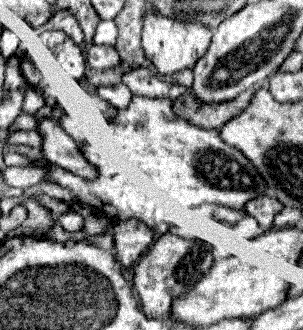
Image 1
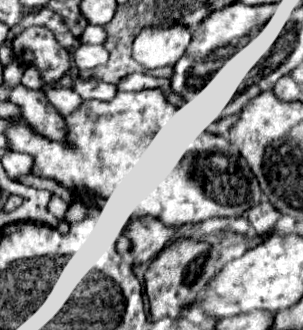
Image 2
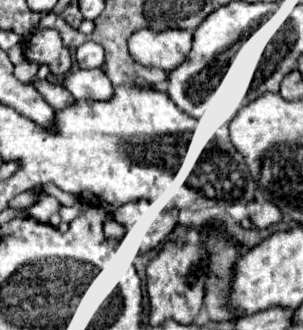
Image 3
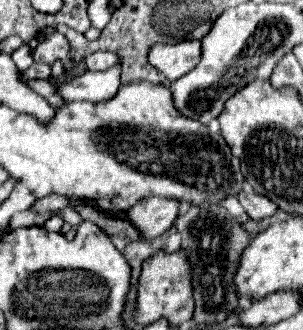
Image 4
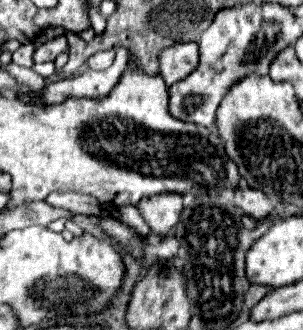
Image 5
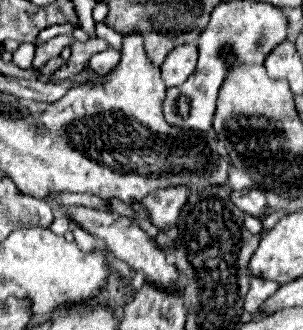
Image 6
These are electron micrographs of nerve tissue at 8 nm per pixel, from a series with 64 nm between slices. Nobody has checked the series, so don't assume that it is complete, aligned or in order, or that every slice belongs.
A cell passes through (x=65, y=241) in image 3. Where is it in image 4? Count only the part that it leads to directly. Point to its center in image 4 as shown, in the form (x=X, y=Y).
(x=44, y=284)

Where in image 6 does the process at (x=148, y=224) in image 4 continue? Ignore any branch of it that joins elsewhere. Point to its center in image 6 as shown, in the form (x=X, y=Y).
(x=163, y=209)

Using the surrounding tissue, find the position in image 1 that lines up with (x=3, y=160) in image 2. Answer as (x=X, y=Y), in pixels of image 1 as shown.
(x=5, y=177)

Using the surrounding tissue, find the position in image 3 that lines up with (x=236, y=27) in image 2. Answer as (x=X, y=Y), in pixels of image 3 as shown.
(x=237, y=27)

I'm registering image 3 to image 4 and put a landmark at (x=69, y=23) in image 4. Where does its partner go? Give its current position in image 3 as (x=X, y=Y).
(x=61, y=17)

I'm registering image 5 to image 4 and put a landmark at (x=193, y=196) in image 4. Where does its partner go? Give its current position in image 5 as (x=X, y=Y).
(x=193, y=196)

